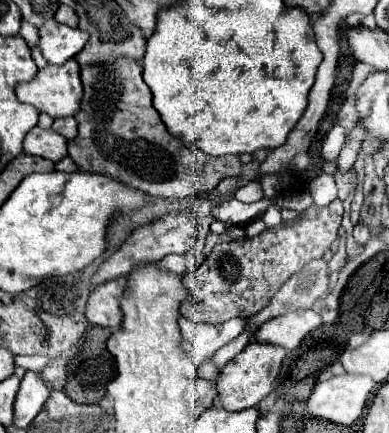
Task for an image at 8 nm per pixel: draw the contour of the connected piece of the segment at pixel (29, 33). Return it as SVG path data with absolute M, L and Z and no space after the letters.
M23 20L21 22L21 32L19 32L25 40L27 40L27 44L33 48L33 46L37 46L37 28L31 24L31 22L27 22L27 20Z

